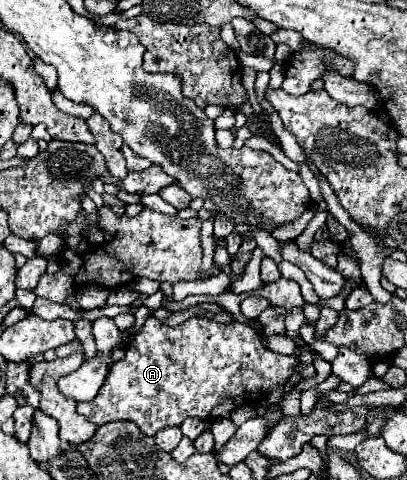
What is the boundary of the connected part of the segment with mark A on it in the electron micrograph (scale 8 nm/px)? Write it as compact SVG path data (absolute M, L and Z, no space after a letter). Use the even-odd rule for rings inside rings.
M148 316L144 328L132 336L124 348L124 358L114 362L110 374L92 402L80 402L76 412L86 416L92 424L108 422L134 422L146 436L156 436L158 430L168 426L180 426L186 418L196 416L202 420L228 418L232 410L242 404L260 404L272 384L286 384L292 376L298 356L276 354L262 346L262 338L248 326L232 322L230 326L218 324L208 318L190 318L184 324L170 328L158 324L154 316Z

